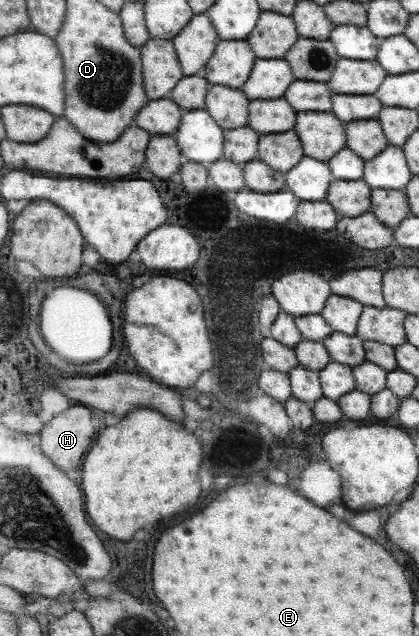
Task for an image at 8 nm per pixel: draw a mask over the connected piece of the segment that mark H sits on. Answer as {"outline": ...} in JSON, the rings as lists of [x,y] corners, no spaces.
{"outline":[[[71,407],[41,431],[43,451],[57,463],[57,467],[69,473],[79,467],[83,455],[93,445],[95,435],[97,425],[93,411],[87,407]]]}

